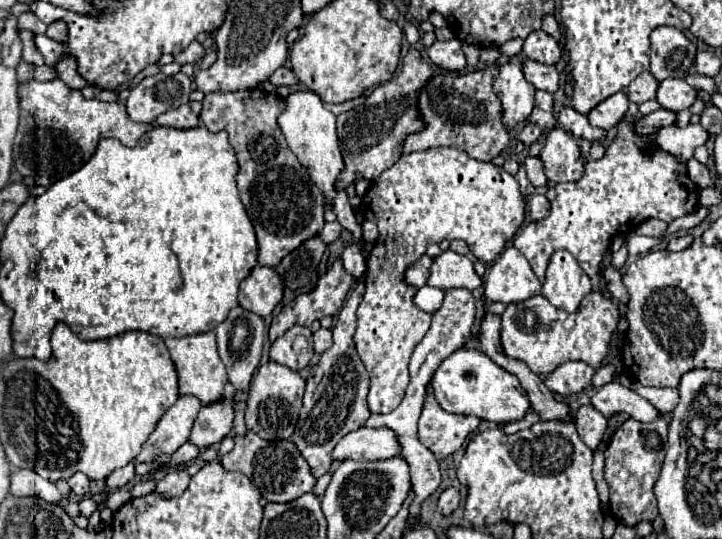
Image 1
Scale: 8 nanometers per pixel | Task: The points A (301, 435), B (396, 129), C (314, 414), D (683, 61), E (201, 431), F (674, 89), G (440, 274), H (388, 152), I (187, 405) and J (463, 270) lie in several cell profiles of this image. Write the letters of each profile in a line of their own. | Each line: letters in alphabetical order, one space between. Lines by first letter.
A C
B H
D
E
F
G J
I

